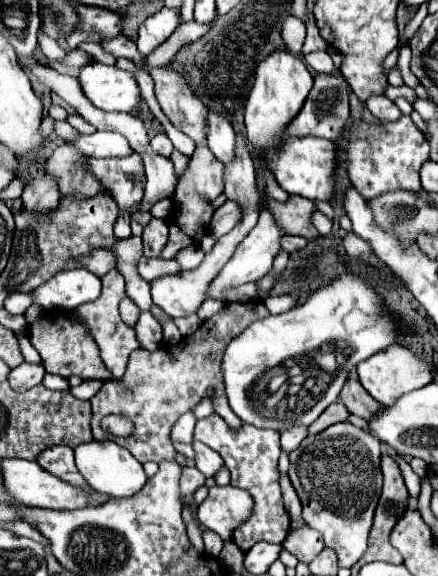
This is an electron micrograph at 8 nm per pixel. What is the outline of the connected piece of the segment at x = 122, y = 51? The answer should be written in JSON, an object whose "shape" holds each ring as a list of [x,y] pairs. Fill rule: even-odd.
{"shape":[[[123,34],[113,36],[113,38],[103,38],[99,44],[103,46],[105,52],[113,54],[115,58],[121,58],[121,56],[123,56],[123,58],[133,60],[135,64],[141,64],[141,62],[143,62],[143,56],[139,56],[135,42],[129,40],[129,38],[125,38]]]}

